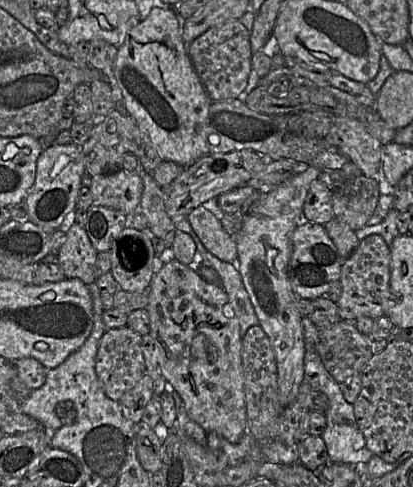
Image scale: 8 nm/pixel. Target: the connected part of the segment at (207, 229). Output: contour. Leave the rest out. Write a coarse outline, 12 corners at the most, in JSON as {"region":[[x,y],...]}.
{"region":[[203,203],[187,220],[208,251],[222,261],[238,258],[236,238]]}

